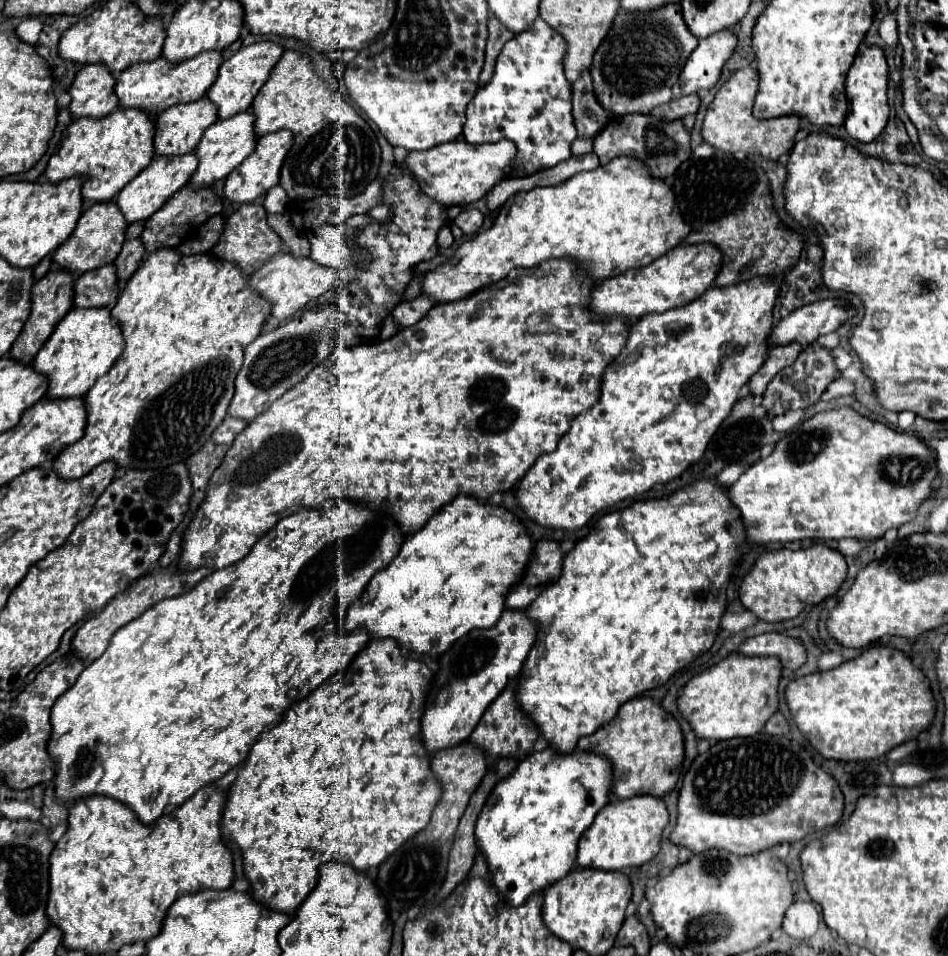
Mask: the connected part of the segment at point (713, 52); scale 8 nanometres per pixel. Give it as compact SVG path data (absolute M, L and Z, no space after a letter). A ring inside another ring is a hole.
M714 33L702 39L680 73L682 95L692 95L700 91L706 93L708 89L712 89L734 47L736 47L734 33Z

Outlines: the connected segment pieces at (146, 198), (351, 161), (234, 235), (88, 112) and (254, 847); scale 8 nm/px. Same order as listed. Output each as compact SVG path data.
M188 153L186 157L162 157L162 161L152 161L116 197L116 205L126 217L126 223L132 225L136 221L146 221L154 211L158 211L168 201L168 197L172 197L178 189L182 189L188 183L196 165L198 157L194 157L194 153Z
M284 51L268 81L254 97L250 113L256 117L256 137L282 129L288 129L294 135L294 145L280 169L280 185L292 201L306 201L318 195L356 197L376 179L380 145L374 131L338 91L328 89L328 85L314 73L306 55Z
M244 203L240 205L240 209L236 209L230 217L226 217L224 221L224 231L220 241L210 249L210 253L214 257L220 257L226 261L236 263L242 271L254 271L264 267L272 257L276 257L282 251L284 241L272 231L272 227L266 223L266 209L262 205L256 203Z
M84 65L68 89L72 101L68 111L72 117L102 119L118 107L114 97L114 77L102 65Z
M390 639L370 641L354 657L354 661L346 669L330 675L326 679L326 683L322 683L318 689L314 689L306 699L302 699L302 701L294 703L290 709L286 709L282 719L276 725L272 725L260 733L258 741L250 749L250 755L246 757L244 765L238 769L234 783L228 789L228 797L226 797L226 803L222 809L222 821L220 821L222 833L230 841L234 841L242 851L244 875L250 881L250 887L252 887L250 891L252 891L254 901L268 905L270 909L274 909L278 913L294 915L298 905L314 889L314 885L318 881L320 865L324 865L328 861L342 861L342 863L352 865L360 873L366 873L372 867L380 867L390 857L390 853L394 853L408 839L418 835L430 823L430 815L432 815L434 805L438 803L440 793L438 793L438 781L434 781L434 775L430 773L430 757L424 751L424 745L420 739L420 717L422 717L422 709L424 709L426 689L428 689L436 671L438 671L438 657L402 651Z

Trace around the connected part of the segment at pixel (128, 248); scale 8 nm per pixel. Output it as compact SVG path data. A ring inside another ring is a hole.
M132 239L132 241L126 241L120 255L116 257L114 261L114 267L116 267L116 277L118 277L118 285L126 283L134 271L138 269L140 265L140 259L144 257L144 245L140 239Z

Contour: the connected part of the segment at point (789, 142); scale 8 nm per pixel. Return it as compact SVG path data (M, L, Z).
M752 67L738 69L730 75L730 79L718 89L712 103L706 109L706 117L702 123L702 139L704 143L712 145L718 151L724 153L736 153L744 151L748 155L762 155L764 159L778 161L780 155L788 153L794 145L794 135L798 131L800 119L798 117L780 117L778 121L758 121L752 117L752 105L754 105L754 93L756 89L756 73Z

